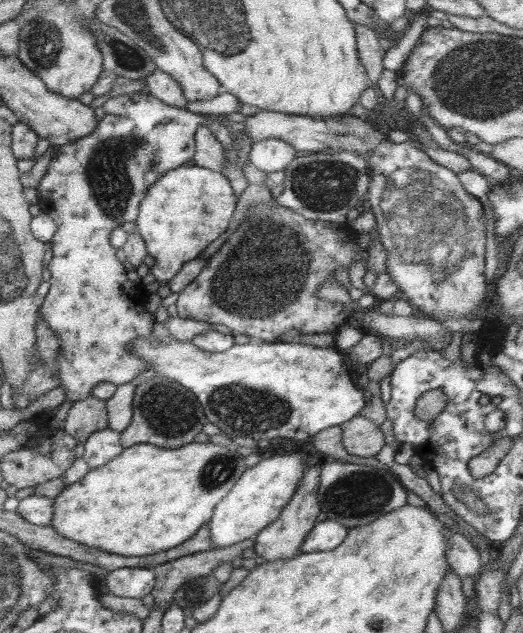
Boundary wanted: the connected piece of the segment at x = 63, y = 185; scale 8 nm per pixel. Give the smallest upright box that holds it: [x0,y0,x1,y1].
[36,93,213,400]

